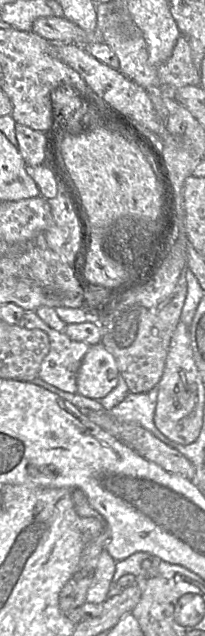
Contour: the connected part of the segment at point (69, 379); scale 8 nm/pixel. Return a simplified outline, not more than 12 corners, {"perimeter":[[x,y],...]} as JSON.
{"perimeter":[[36,312],[18,325],[48,335],[38,378],[77,392],[77,372],[90,345],[49,327]]}

